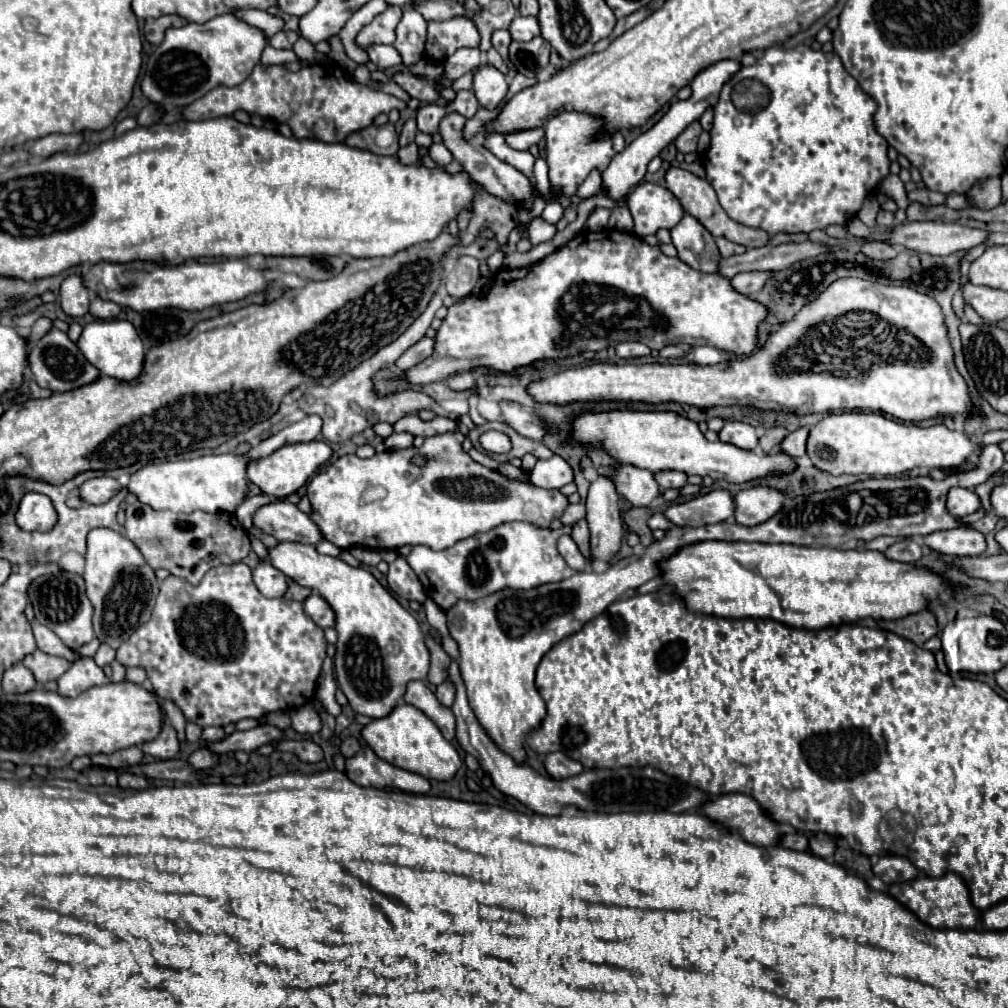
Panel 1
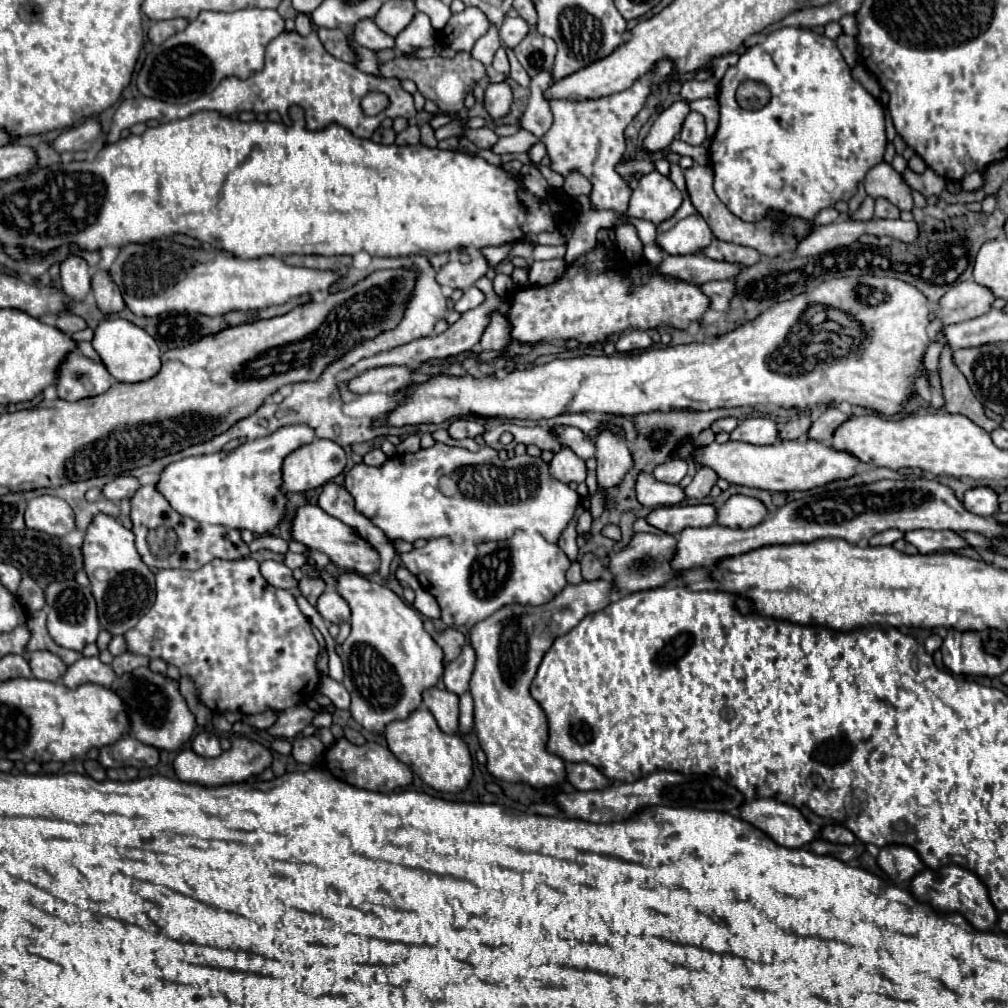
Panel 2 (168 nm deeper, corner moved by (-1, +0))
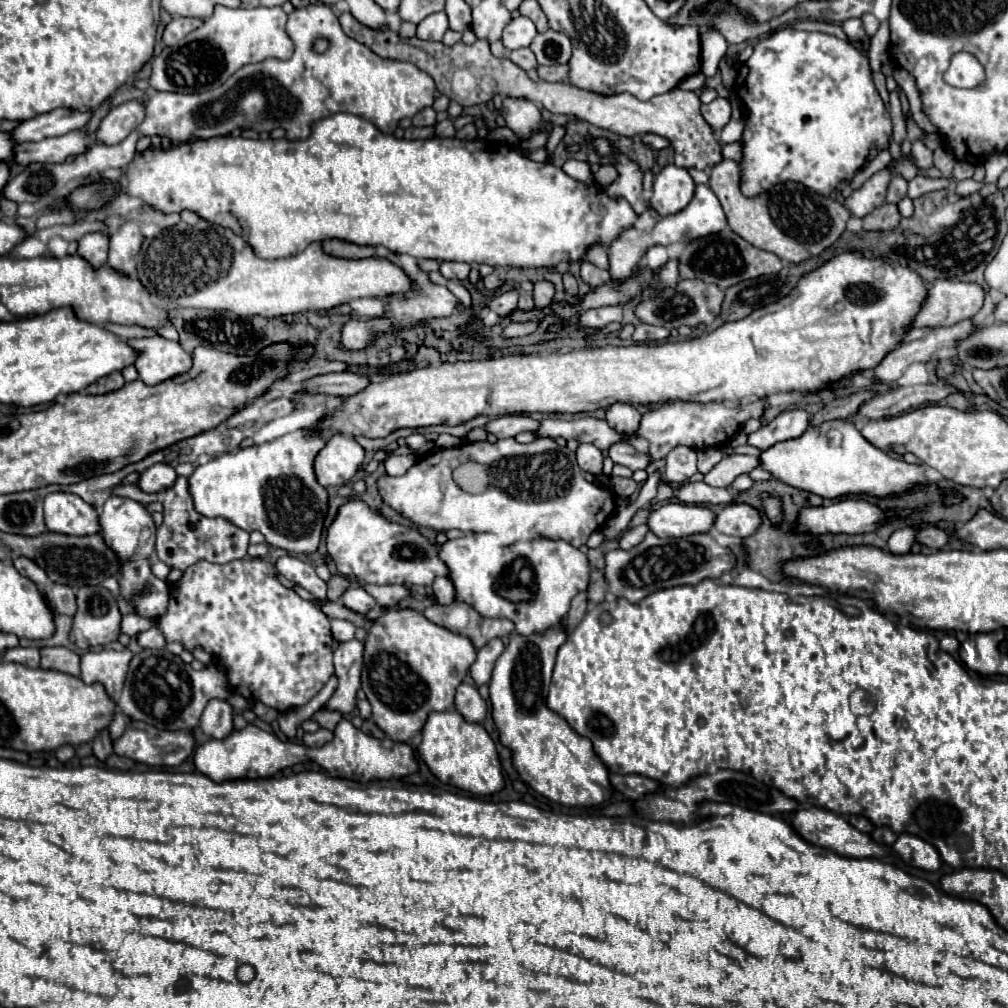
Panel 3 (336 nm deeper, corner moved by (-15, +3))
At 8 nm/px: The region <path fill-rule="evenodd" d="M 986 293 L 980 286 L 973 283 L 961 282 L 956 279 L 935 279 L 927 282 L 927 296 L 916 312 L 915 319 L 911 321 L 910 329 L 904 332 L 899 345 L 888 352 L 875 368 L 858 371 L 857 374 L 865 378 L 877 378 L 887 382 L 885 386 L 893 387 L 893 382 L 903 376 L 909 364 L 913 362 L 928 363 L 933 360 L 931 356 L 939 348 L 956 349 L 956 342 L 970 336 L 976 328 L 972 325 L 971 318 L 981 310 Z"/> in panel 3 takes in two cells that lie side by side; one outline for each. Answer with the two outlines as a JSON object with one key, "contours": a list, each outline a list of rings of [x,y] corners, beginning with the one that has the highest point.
{"contours":[[[[956,279],[927,282],[927,296],[910,328],[953,327],[981,310],[986,293],[980,286]]],[[[971,319],[958,322],[958,324],[955,324],[953,327],[907,329],[907,332],[904,332],[904,336],[901,337],[899,345],[891,350],[891,352],[888,352],[883,360],[875,365],[875,368],[864,369],[863,371],[858,371],[857,374],[865,376],[865,378],[883,380],[883,382],[887,382],[885,386],[893,387],[893,382],[899,380],[899,378],[903,376],[903,372],[907,370],[909,364],[913,364],[913,362],[928,363],[928,361],[934,358],[931,354],[933,354],[935,350],[939,350],[939,348],[951,348],[951,351],[954,351],[956,349],[956,342],[963,338],[967,338],[974,330],[976,330],[976,328],[972,325]]]]}

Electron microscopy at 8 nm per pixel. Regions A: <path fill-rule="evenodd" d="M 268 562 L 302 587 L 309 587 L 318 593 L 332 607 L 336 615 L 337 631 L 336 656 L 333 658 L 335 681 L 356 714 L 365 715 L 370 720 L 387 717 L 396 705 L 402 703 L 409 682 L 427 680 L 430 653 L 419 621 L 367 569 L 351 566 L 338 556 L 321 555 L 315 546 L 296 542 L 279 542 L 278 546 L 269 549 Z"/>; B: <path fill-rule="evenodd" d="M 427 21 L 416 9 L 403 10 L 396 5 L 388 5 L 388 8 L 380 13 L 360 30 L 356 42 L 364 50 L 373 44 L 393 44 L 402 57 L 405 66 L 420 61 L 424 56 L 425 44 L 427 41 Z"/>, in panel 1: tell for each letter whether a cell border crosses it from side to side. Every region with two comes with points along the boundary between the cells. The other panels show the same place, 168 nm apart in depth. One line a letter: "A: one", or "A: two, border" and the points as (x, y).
A: one
B: two, border (403, 10), (394, 30), (395, 39), (393, 44)

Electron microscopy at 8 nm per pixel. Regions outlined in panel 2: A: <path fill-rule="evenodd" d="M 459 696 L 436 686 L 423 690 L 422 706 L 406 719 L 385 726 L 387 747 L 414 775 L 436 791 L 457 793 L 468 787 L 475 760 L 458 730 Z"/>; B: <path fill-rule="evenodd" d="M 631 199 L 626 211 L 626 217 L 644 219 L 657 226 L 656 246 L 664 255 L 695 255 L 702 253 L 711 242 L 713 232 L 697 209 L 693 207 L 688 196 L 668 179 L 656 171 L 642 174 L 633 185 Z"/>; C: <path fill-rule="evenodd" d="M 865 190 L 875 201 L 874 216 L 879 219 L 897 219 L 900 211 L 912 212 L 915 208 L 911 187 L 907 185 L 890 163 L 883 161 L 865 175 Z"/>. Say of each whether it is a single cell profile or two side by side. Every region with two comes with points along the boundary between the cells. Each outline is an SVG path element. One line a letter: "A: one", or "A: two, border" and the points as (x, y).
A: two, border (422, 706), (432, 714), (436, 724), (444, 732), (459, 735)
B: two, border (685, 195), (674, 213), (657, 226)
C: two, border (876, 200), (879, 197), (884, 197), (900, 210)

